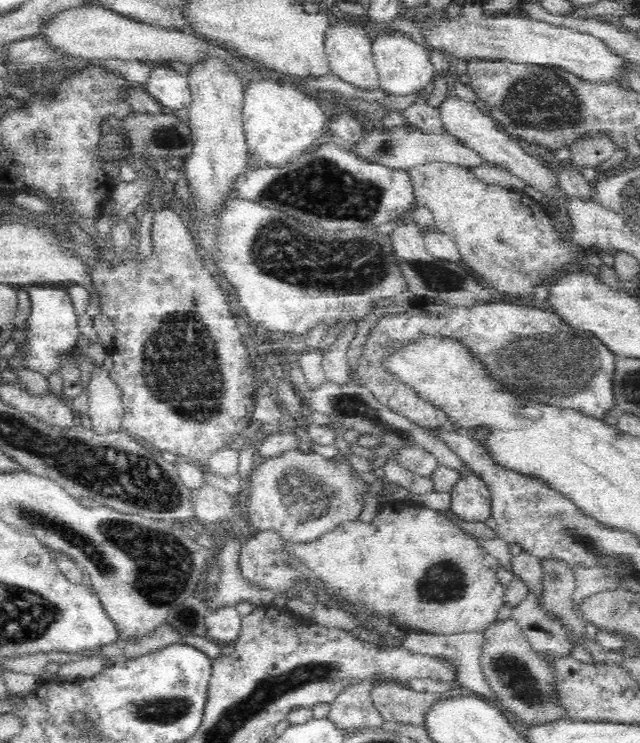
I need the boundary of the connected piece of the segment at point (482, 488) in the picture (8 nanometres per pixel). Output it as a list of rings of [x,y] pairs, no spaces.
[[[460,474],[450,493],[450,510],[460,520],[485,522],[491,516],[491,494],[486,483],[478,475]]]

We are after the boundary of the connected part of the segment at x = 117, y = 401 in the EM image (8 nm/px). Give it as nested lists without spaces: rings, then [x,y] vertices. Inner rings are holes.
[[[99,365],[92,368],[87,393],[91,428],[97,433],[120,431],[124,414],[122,391],[109,372]]]

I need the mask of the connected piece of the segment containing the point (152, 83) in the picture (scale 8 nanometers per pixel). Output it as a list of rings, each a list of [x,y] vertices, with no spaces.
[[[158,64],[149,73],[146,90],[164,108],[180,110],[190,104],[190,87],[185,75],[166,64]]]

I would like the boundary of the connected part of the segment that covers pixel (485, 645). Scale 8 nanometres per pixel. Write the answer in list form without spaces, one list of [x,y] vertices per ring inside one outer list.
[[[510,616],[508,620],[494,620],[482,630],[482,648],[480,648],[480,667],[482,673],[490,685],[490,690],[496,695],[496,703],[502,710],[510,710],[516,714],[522,722],[530,725],[544,725],[558,720],[567,720],[567,712],[560,702],[557,693],[557,676],[551,665],[550,659],[542,657],[529,643],[526,633],[521,630],[519,624]]]

